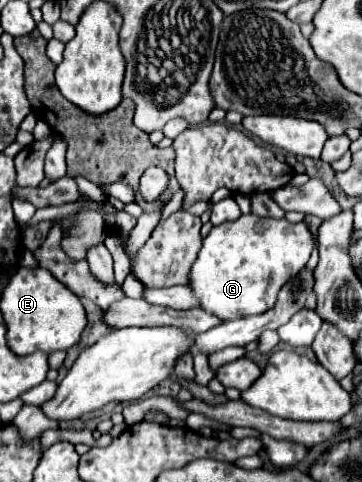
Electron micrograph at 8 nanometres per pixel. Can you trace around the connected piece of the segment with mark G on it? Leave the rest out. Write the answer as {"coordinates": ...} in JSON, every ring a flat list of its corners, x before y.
{"coordinates":[[240,215,236,221,226,225,212,227,208,237,202,241,202,249,190,269,188,287,192,289,194,299,198,301,200,309,216,315,220,321,240,319,250,315,266,313,266,309,274,307,276,295,282,285,308,263,310,253,314,247,314,237,308,231,306,223,290,223,286,219,264,219,258,215]]}

